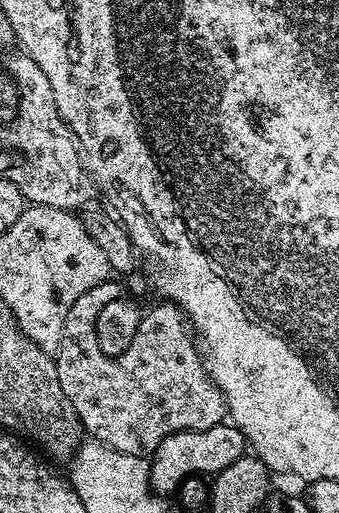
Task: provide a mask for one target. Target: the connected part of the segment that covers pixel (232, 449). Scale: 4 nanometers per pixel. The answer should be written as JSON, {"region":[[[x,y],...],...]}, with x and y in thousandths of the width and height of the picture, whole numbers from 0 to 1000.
{"region":[[[655,825],[611,832],[599,840],[540,840],[493,848],[440,899],[440,940],[451,959],[466,965],[519,963],[540,934],[572,926],[634,926],[658,910],[681,910],[693,895],[726,889],[729,862],[708,836],[684,825]]]}

